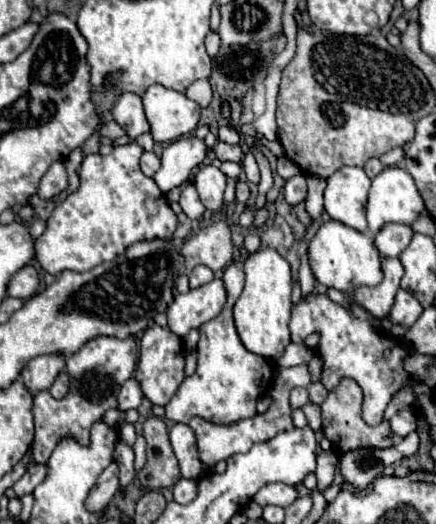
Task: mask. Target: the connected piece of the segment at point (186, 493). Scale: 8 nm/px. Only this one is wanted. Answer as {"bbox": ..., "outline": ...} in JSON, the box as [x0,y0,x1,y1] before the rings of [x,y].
{"bbox":[174,479,198,503],"outline":[[[180,479],[176,485],[174,485],[174,501],[176,503],[190,503],[194,501],[198,495],[198,483],[194,479]]]}

